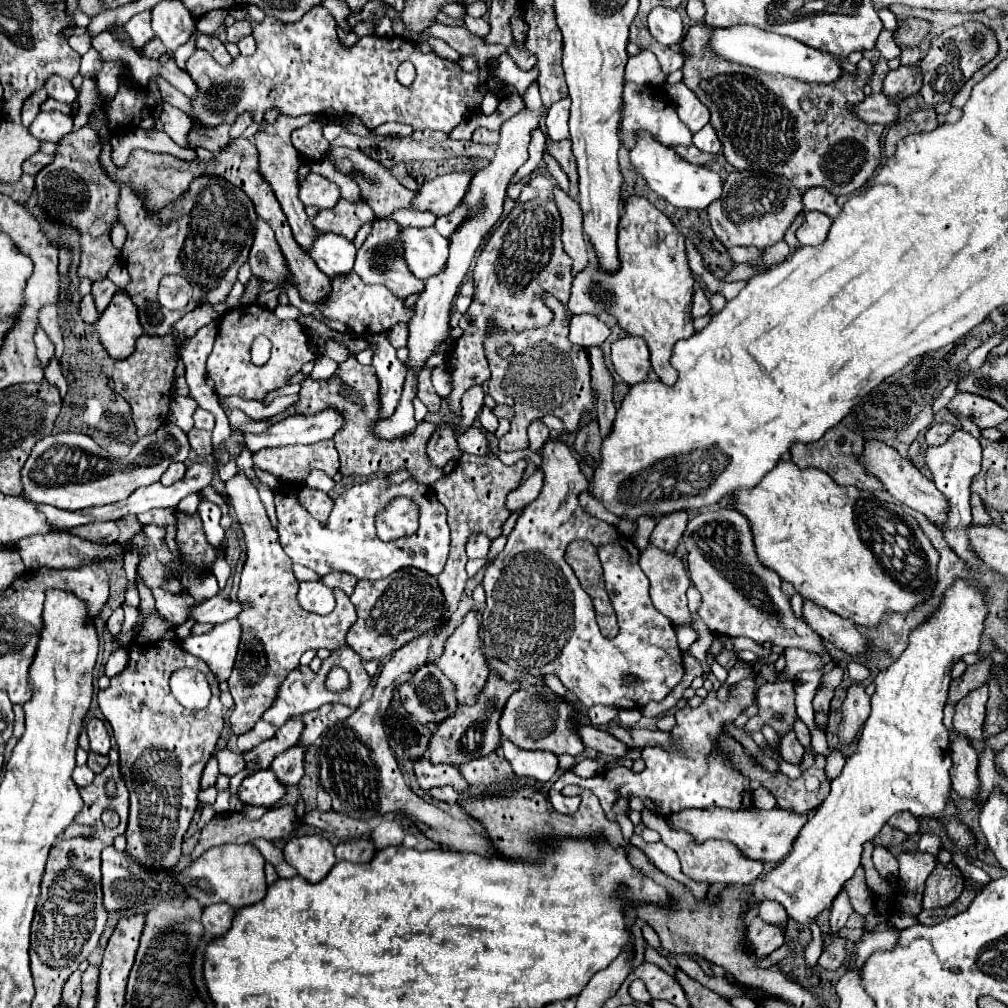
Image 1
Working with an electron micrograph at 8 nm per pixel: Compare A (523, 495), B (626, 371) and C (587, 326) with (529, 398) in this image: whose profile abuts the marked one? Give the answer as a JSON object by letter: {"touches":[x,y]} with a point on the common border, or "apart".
{"A":"apart","B":"apart","C":{"touches":[568,336]}}

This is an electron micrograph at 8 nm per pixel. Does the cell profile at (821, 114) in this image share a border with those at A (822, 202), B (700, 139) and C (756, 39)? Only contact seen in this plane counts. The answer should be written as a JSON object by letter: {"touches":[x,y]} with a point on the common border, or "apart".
{"A":{"touches":[824,189]},"B":{"touches":[717,136]},"C":{"touches":[763,71]}}

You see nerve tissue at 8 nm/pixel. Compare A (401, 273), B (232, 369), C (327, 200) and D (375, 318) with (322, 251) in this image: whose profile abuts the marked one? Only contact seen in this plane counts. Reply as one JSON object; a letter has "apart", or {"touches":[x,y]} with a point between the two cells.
{"A":{"touches":[354,260]},"B":"apart","C":"apart","D":{"touches":[342,276]}}

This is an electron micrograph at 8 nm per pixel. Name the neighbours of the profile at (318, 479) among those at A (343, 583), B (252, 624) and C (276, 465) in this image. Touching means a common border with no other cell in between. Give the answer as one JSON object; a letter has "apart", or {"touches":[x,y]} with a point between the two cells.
{"A":{"touches":[341,571]},"B":{"touches":[282,547]},"C":{"touches":[307,475]}}

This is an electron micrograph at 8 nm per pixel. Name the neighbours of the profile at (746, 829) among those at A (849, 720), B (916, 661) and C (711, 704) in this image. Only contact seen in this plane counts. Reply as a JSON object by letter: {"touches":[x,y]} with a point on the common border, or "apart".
{"A":"apart","B":{"touches":[792,842]},"C":{"touches":[710,808]}}

